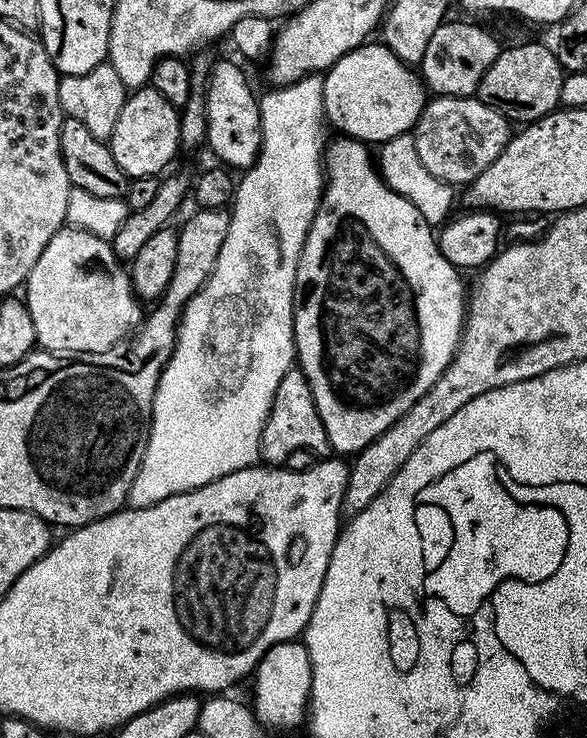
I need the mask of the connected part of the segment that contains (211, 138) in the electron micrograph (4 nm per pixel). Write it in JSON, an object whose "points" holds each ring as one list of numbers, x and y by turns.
{"points":[[217,59,208,76,208,92,204,96,204,113,208,123,207,151,217,156,229,169,246,170,260,153,260,102,252,93,248,76,232,60]]}

